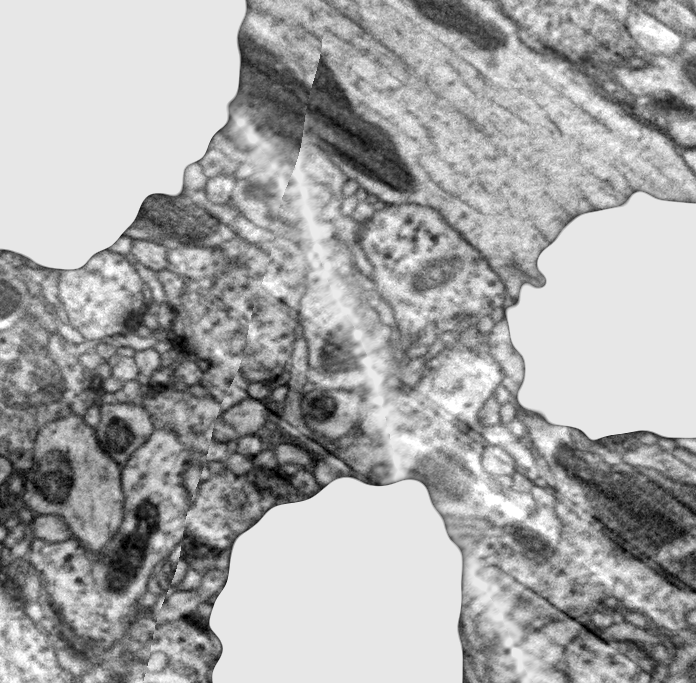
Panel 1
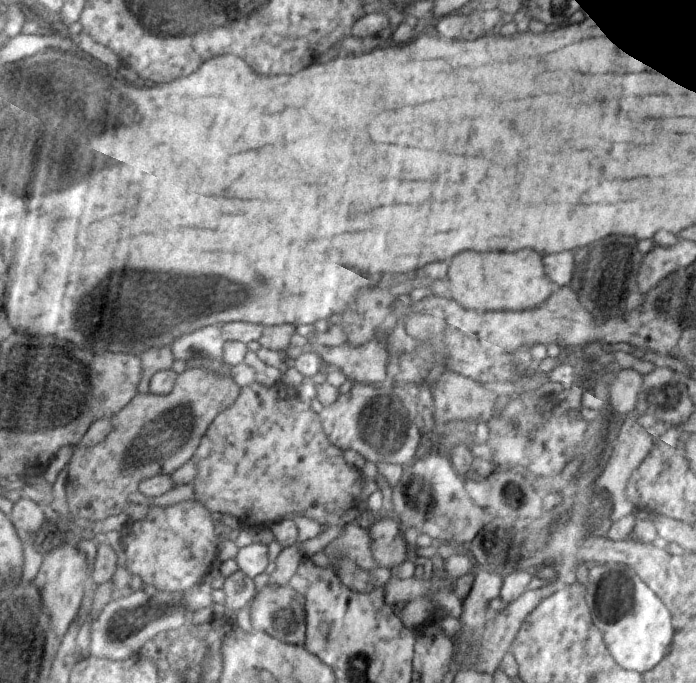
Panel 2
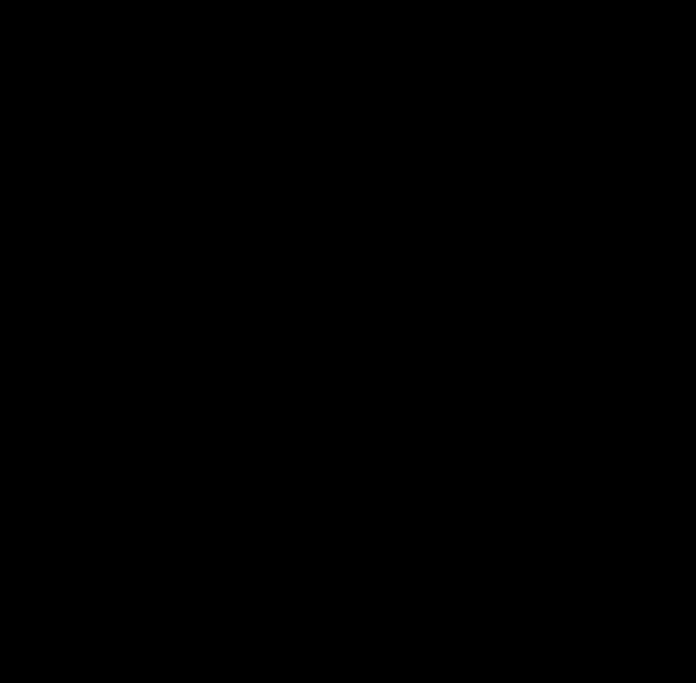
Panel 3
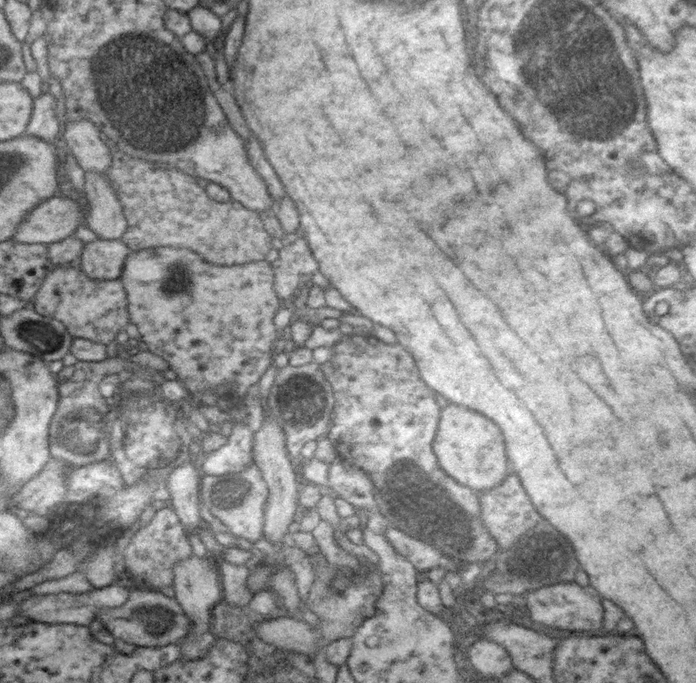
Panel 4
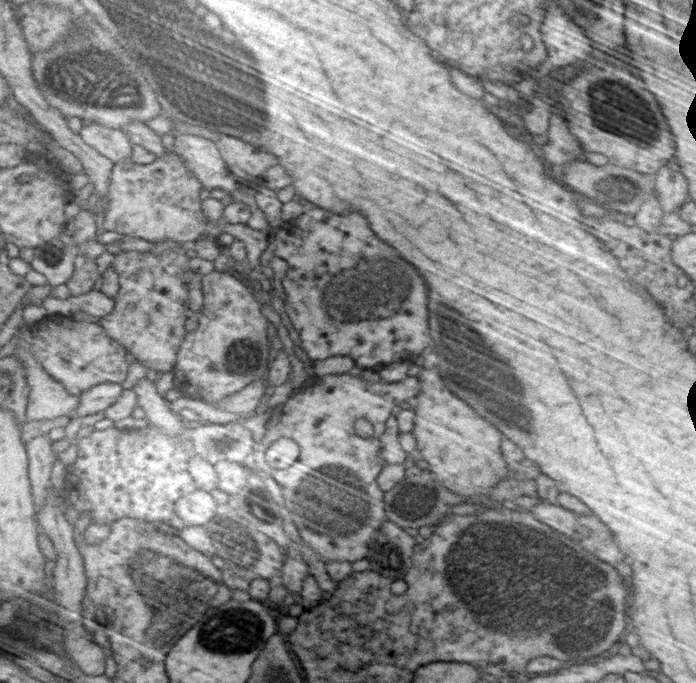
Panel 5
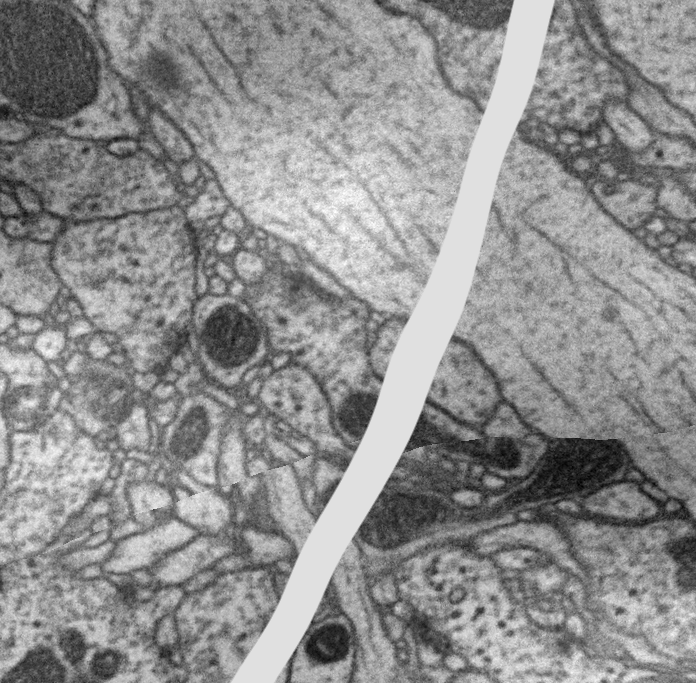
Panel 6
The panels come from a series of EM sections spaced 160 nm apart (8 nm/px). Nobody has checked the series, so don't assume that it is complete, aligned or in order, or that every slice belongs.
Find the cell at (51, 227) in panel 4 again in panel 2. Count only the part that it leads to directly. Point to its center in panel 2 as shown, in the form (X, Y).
(61, 580)

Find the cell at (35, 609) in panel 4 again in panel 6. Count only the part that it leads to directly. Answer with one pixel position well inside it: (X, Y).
(144, 550)

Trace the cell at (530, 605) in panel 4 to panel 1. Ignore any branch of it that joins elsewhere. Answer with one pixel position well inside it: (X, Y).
(651, 457)

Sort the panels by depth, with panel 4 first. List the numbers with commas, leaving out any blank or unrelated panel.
4, 6, 2, 1, 5

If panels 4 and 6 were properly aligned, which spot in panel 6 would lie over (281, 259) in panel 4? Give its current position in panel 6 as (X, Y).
(189, 196)

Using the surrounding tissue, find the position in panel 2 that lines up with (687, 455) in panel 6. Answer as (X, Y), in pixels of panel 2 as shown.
(662, 195)

